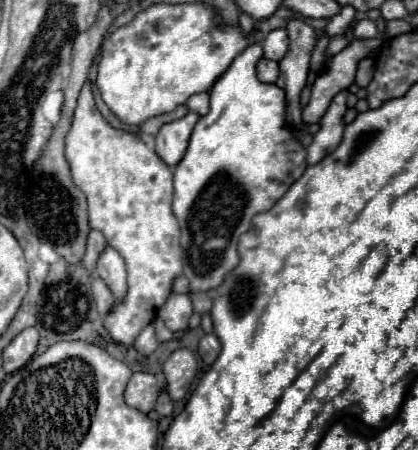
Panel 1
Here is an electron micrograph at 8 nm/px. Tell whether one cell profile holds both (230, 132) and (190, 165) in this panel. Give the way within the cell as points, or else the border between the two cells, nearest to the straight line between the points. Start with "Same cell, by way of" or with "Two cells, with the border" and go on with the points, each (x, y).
Same cell, by way of (213, 160), (192, 163)

